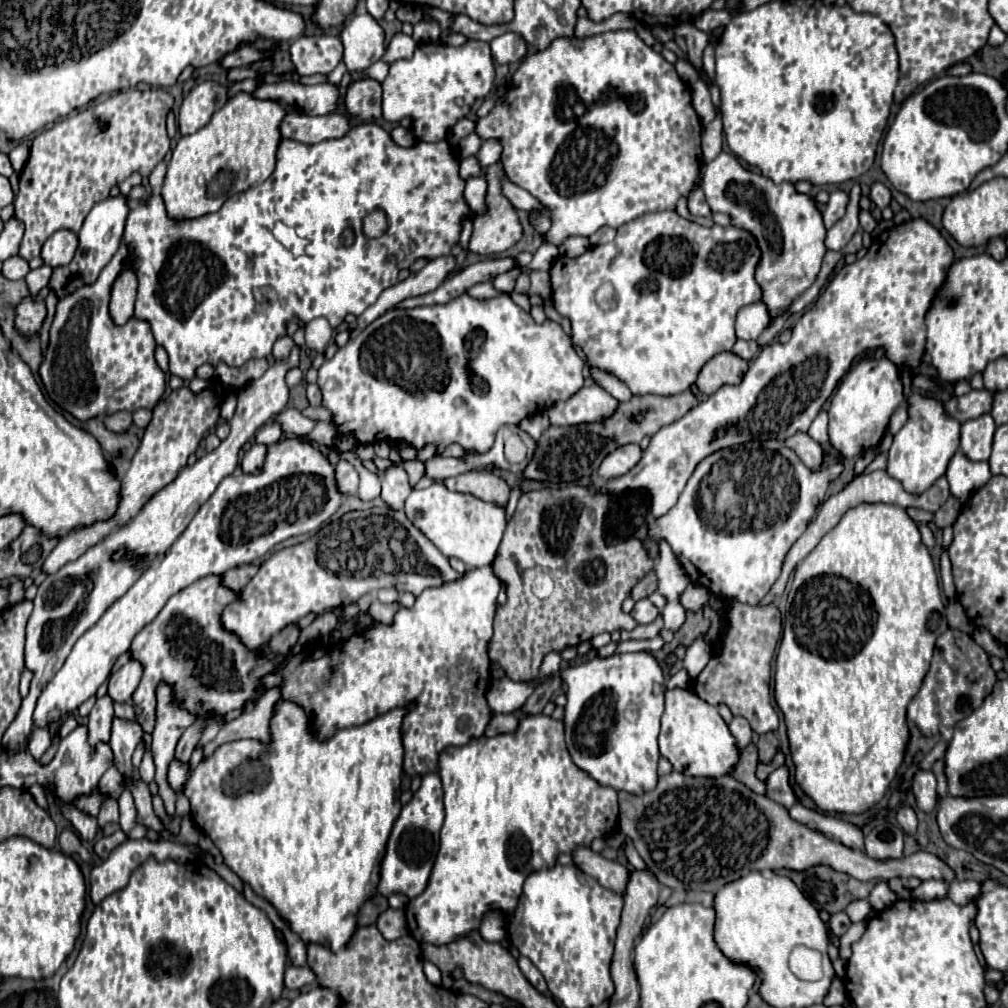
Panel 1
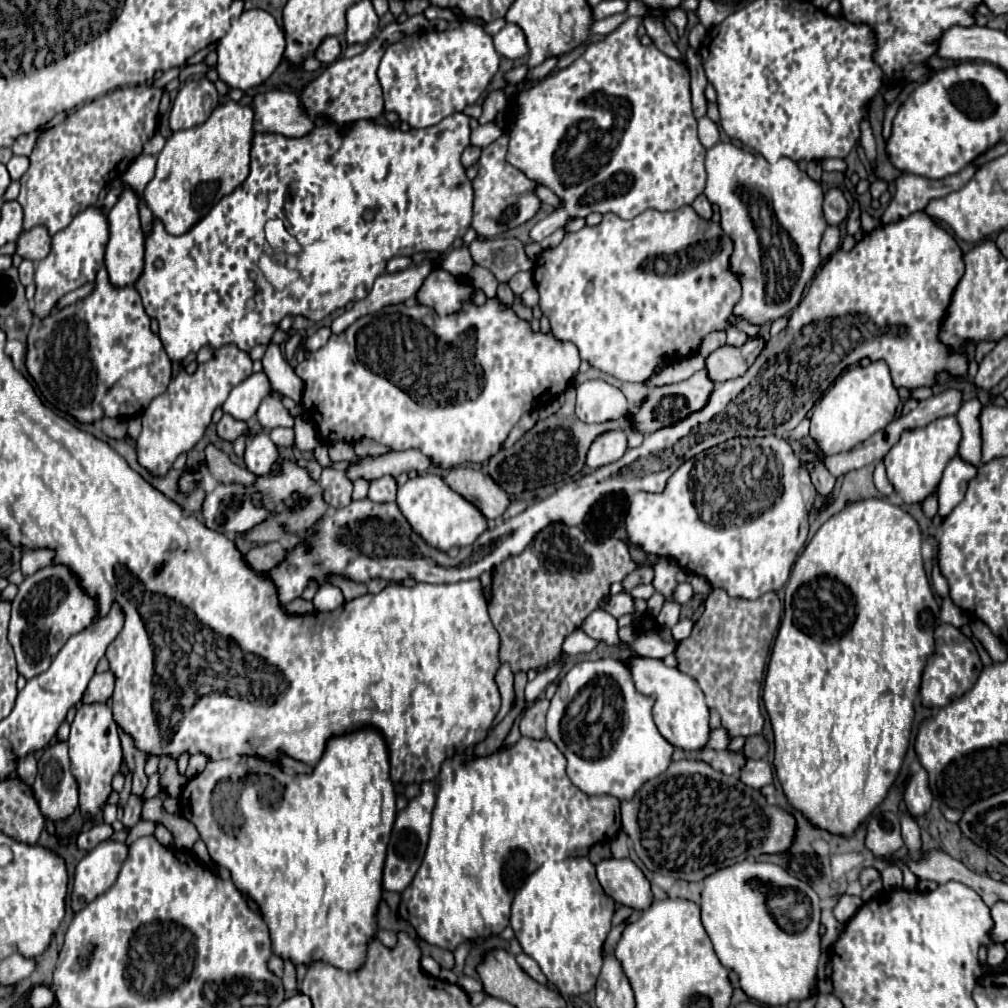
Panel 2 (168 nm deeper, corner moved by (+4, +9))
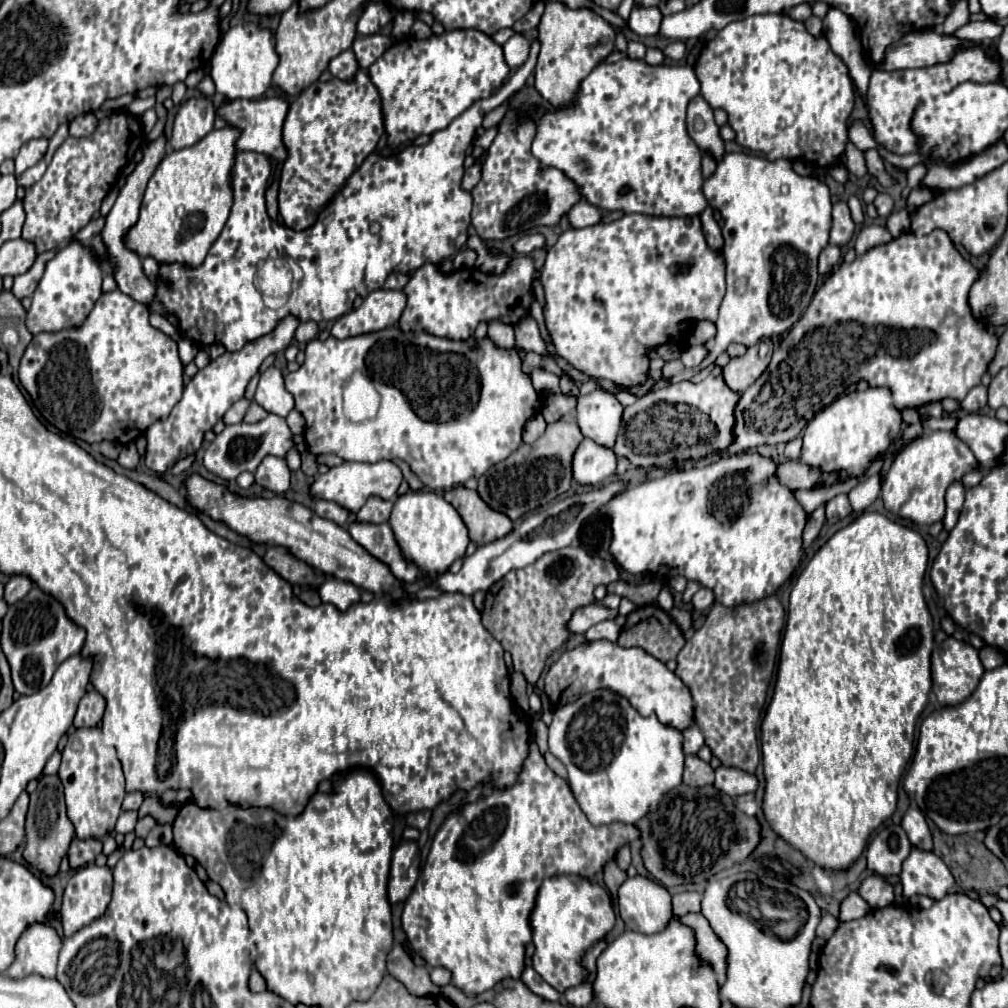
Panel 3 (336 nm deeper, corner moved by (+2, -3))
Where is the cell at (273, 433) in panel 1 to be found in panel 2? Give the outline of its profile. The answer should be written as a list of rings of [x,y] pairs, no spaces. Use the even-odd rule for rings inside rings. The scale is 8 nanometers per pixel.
[[[273,429],[269,435],[271,441],[279,447],[293,447],[293,429]]]

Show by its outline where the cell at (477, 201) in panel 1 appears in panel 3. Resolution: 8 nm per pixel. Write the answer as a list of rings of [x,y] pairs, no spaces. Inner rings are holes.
[[[481,155],[479,161],[465,171],[465,177],[463,177],[463,183],[461,183],[461,187],[463,187],[465,191],[471,191],[471,189],[479,183],[479,179],[481,179],[481,161],[483,161],[483,159],[485,159],[485,155]]]

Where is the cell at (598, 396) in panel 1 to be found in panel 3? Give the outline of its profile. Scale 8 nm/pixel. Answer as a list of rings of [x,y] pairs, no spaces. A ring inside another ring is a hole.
[[[593,391],[577,399],[575,421],[581,433],[587,439],[593,439],[599,445],[613,447],[617,439],[617,431],[621,425],[623,405],[617,401],[615,395],[607,391]]]

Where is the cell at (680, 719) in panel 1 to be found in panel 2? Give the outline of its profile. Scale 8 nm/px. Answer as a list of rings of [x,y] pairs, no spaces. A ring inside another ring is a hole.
[[[627,657],[623,663],[629,667],[635,687],[647,695],[655,697],[653,705],[653,719],[659,729],[659,733],[673,743],[675,747],[681,747],[685,751],[699,751],[705,747],[709,739],[709,707],[705,705],[705,695],[697,681],[685,673],[681,673],[677,667],[667,667],[661,659],[651,657]]]

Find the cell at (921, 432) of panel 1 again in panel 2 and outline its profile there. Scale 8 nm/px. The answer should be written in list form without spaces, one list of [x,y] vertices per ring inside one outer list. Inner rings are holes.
[[[941,417],[929,423],[927,427],[905,431],[897,445],[891,447],[891,451],[885,455],[885,467],[887,477],[895,489],[895,493],[903,499],[903,503],[921,503],[929,495],[935,493],[945,465],[957,455],[961,441],[961,429],[955,417]]]

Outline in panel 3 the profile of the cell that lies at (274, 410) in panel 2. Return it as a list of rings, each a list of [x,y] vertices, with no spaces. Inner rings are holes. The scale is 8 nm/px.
[[[251,401],[251,407],[249,407],[249,411],[247,411],[247,415],[245,415],[245,423],[257,423],[259,419],[265,419],[269,413],[263,409],[263,407],[259,407],[259,403],[255,403],[255,401]]]

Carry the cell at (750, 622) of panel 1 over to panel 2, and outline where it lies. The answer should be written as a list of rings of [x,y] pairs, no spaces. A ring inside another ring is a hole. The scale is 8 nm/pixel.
[[[713,589],[705,601],[703,615],[693,625],[691,635],[677,643],[677,669],[699,683],[707,705],[719,711],[721,725],[731,739],[751,737],[763,729],[759,709],[761,679],[765,675],[765,663],[773,639],[777,637],[779,621],[781,603],[775,591],[769,591],[755,601],[747,601],[733,599],[725,591]]]

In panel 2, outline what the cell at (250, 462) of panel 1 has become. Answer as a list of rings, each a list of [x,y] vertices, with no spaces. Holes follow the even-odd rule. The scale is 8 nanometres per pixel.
[[[257,433],[245,449],[245,465],[255,475],[267,475],[279,459],[279,451],[267,433]]]

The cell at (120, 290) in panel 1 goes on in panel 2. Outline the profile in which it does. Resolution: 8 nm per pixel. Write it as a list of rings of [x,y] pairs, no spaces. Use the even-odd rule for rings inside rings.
[[[125,187],[119,195],[117,203],[107,215],[109,223],[109,243],[105,249],[105,267],[109,271],[109,279],[115,287],[125,287],[127,283],[135,283],[139,271],[143,271],[143,253],[145,253],[145,235],[139,223],[139,195]]]

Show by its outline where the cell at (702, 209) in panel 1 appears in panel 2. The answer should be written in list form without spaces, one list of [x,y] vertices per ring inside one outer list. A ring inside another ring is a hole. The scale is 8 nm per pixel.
[[[699,195],[699,197],[693,201],[693,209],[695,209],[697,215],[701,215],[703,219],[711,219],[711,215],[713,215],[711,203],[705,199],[705,195]]]

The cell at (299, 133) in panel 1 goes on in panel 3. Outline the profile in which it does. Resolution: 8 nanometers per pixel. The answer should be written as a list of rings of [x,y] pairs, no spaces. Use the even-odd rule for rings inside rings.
[[[269,97],[269,99],[259,99],[259,101],[249,101],[249,99],[237,99],[227,105],[223,105],[217,115],[225,117],[229,125],[239,127],[241,139],[237,139],[237,149],[239,151],[257,151],[265,153],[277,163],[283,163],[287,159],[287,149],[283,145],[283,123],[289,111],[289,103],[281,97]]]

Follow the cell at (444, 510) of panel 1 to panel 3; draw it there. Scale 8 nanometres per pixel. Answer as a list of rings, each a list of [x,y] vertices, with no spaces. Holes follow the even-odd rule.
[[[409,491],[397,497],[389,525],[403,555],[427,573],[445,573],[455,559],[465,557],[467,545],[471,543],[461,515],[455,511],[455,507],[451,507],[451,503],[433,491]]]

